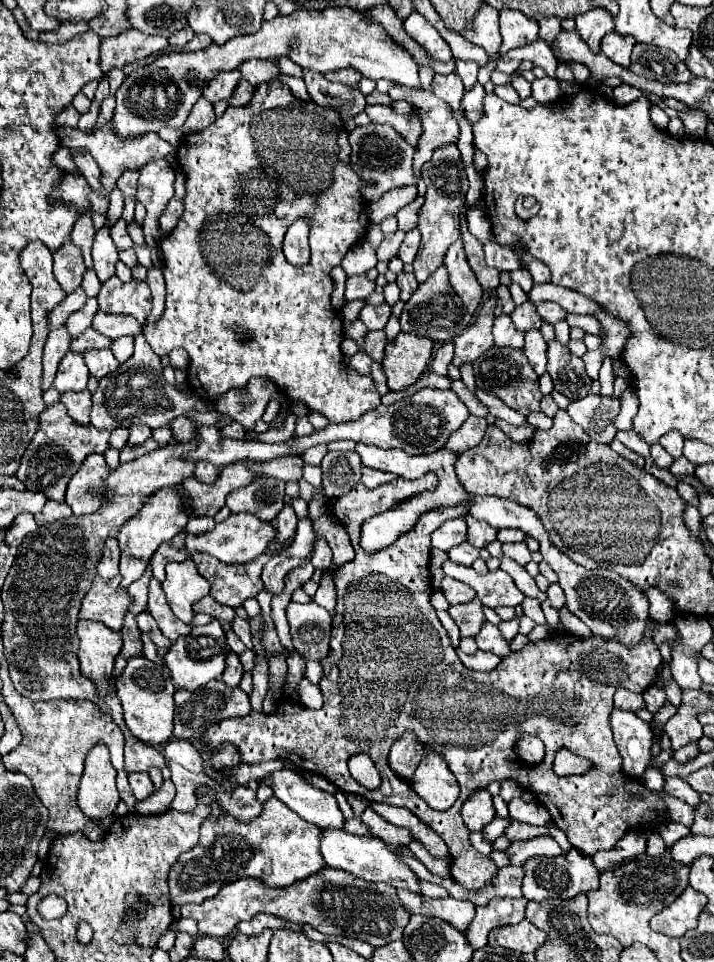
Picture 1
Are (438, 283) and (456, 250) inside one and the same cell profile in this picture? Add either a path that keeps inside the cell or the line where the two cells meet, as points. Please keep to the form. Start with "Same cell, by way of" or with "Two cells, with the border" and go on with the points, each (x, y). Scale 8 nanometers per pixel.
Two cells, with the border (443, 265), (446, 267), (451, 289), (454, 289), (454, 292), (462, 299), (463, 305), (468, 309), (468, 312), (470, 312), (470, 314), (473, 314)

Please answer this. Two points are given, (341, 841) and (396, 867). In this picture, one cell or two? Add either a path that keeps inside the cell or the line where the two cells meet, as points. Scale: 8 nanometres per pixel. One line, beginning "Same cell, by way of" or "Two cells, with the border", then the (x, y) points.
Same cell, by way of (369, 848)

